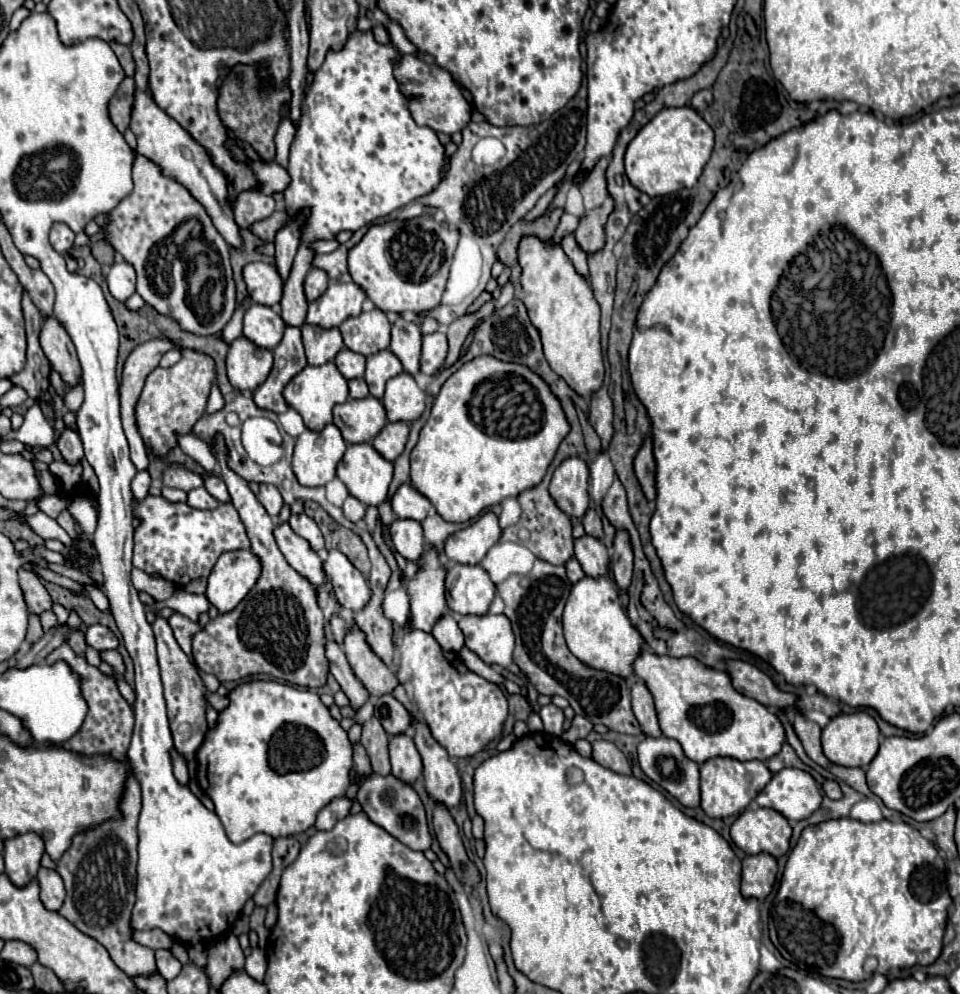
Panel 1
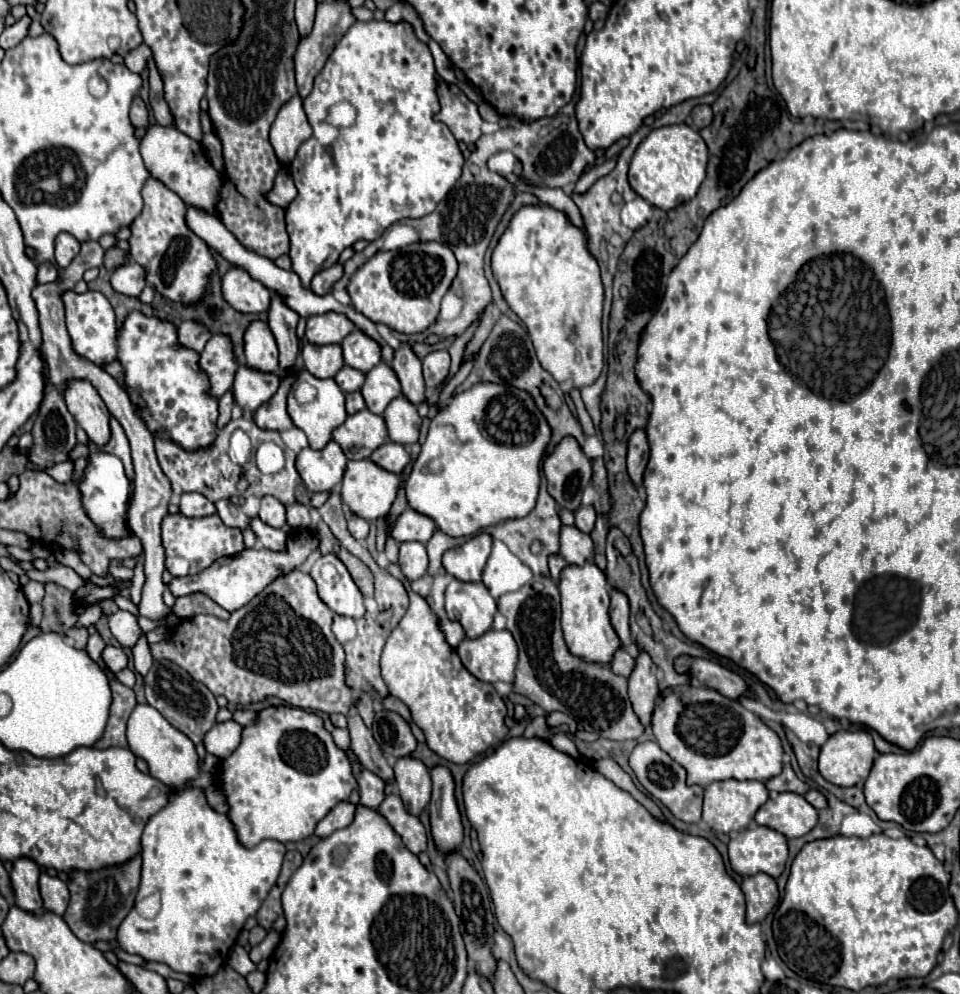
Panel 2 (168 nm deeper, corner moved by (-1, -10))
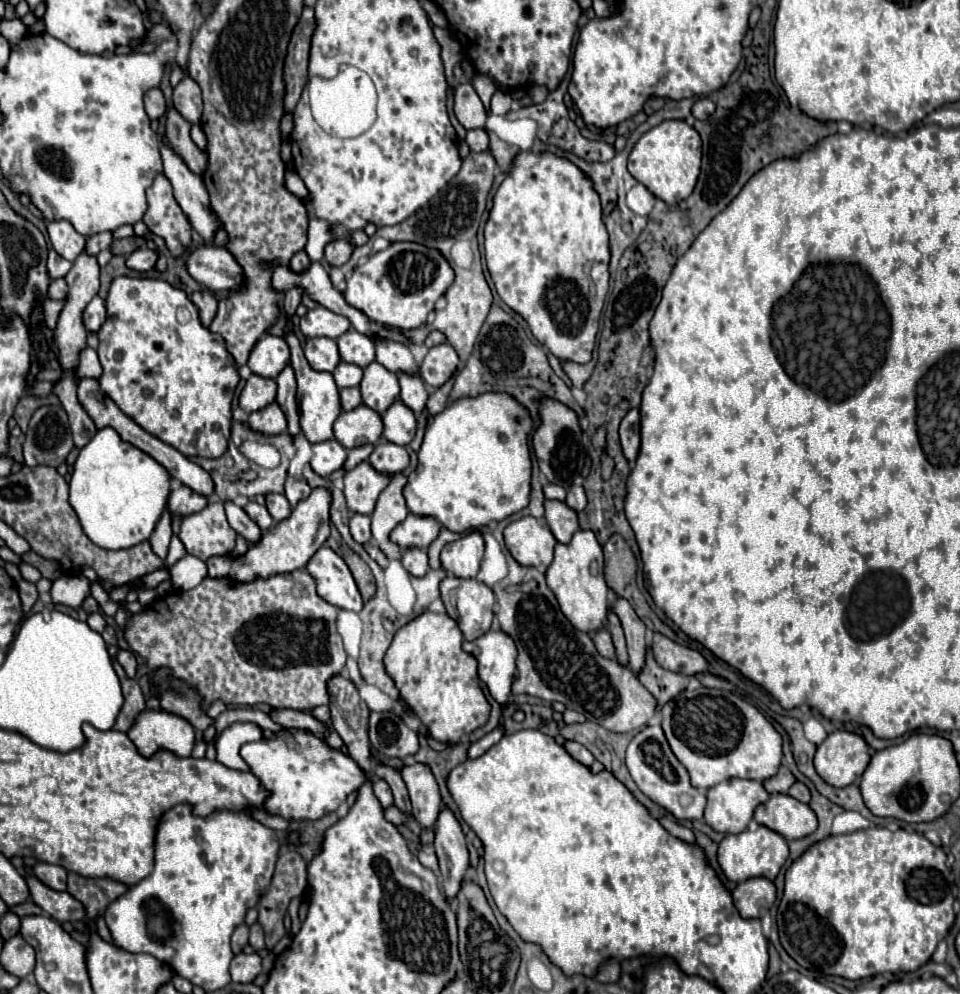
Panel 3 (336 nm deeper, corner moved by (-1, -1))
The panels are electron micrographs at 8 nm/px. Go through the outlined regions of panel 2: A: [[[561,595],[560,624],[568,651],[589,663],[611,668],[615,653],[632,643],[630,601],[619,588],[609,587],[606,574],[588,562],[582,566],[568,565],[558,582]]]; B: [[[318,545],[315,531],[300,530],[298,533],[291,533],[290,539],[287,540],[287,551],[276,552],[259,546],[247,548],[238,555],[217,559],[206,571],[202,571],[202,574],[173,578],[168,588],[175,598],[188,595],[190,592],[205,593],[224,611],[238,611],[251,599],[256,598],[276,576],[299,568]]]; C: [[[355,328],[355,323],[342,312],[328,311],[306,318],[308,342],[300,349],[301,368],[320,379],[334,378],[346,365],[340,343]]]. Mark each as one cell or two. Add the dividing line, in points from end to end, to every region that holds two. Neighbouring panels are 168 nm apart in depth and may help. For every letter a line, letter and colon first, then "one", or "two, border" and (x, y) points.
A: two, border (609, 587), (608, 613), (610, 624), (616, 632), (622, 647)
B: one
C: two, border (308, 342), (316, 344), (336, 342), (339, 344)

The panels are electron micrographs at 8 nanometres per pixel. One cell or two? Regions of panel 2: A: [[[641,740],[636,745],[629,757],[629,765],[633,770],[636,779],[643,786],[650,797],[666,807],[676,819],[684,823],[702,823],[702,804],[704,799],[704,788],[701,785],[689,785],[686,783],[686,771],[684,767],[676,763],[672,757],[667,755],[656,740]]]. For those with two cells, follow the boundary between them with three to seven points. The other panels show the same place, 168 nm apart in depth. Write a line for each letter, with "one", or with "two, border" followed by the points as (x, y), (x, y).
A: one

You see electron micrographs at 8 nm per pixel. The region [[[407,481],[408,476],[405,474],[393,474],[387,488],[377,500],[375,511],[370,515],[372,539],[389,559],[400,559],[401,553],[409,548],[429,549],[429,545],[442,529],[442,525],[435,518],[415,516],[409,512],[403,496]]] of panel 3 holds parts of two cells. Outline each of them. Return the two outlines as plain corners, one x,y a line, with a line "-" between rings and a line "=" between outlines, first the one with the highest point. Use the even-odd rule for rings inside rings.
393,474
370,515
372,539
389,559
400,559
401,555
399,547
389,540
389,533
410,514
403,496
407,481
405,474
=
408,514
403,522
399,522
389,533
389,540
400,549
400,553
409,548
429,549
440,534
442,525
431,517
415,516

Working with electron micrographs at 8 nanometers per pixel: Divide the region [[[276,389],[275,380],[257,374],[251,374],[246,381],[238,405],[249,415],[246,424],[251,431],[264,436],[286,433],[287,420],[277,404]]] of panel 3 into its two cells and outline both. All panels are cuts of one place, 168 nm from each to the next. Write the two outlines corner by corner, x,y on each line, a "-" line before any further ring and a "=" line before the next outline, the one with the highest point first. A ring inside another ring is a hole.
251,374
240,393
238,405
248,415
251,415
252,412
262,410
276,402
276,389
275,380
=
277,401
262,410
252,412
246,424
249,425
251,431
263,434
264,436
284,434
287,430
285,414
279,409

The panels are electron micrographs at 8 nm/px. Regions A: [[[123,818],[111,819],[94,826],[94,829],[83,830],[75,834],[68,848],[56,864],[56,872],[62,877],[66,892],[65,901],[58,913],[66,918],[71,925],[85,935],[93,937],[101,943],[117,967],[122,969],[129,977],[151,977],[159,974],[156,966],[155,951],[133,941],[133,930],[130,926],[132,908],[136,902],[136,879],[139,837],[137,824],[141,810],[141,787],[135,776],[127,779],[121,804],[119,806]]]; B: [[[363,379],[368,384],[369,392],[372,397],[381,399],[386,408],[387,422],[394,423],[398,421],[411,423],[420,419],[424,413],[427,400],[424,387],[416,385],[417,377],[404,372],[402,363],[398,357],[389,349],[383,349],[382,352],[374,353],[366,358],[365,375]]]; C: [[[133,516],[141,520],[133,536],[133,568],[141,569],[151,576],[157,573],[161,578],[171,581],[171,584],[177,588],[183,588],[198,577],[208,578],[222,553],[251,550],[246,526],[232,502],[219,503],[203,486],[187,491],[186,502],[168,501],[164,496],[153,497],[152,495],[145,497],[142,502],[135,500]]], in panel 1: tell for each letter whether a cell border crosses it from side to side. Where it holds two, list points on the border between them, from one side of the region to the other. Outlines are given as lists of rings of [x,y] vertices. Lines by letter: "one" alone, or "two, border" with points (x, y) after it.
A: one
B: two, border (403, 372), (393, 376), (384, 385), (381, 400)
C: two, border (185, 503), (194, 508), (201, 509), (214, 508), (219, 504)

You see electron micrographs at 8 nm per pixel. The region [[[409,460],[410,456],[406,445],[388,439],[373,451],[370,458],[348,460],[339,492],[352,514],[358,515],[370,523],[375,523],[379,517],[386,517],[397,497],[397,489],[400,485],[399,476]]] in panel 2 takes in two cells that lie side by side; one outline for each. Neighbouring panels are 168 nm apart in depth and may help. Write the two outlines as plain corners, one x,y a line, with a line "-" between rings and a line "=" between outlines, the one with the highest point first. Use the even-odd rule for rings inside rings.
387,439
373,451
370,459
381,469
401,475
403,468
409,463
410,456
406,445
=
370,458
348,460
343,480
339,486
340,497
347,503
352,514
358,515
370,523
375,523
379,517
383,518
388,515
389,508
397,497
397,489
400,485
399,476
391,471
381,469

